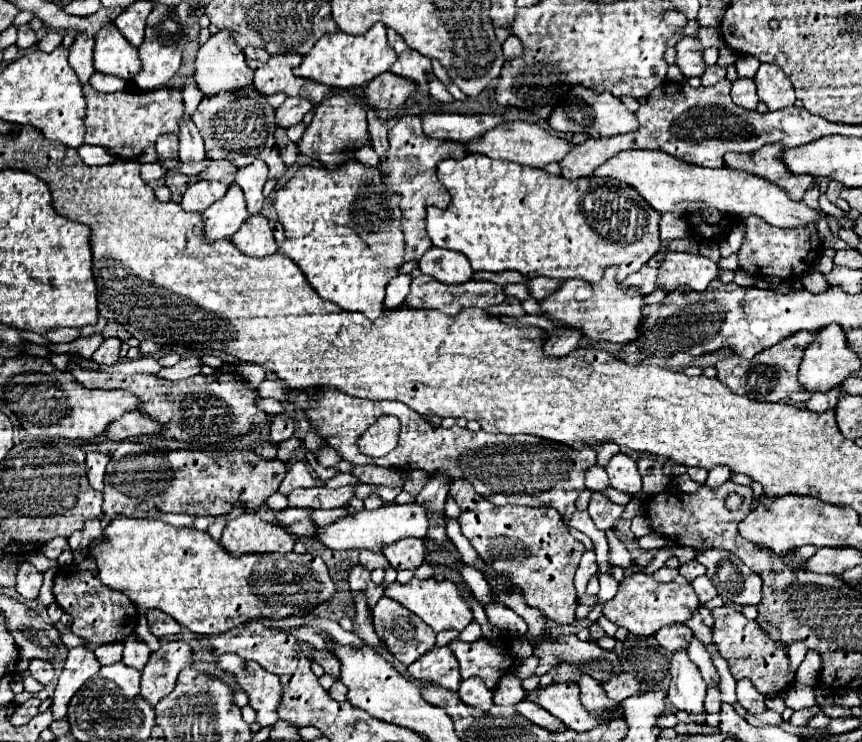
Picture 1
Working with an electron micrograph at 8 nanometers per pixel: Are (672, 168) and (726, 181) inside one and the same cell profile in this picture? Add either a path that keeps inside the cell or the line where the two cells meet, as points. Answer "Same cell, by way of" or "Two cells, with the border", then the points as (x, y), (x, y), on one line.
Same cell, by way of (699, 176)

